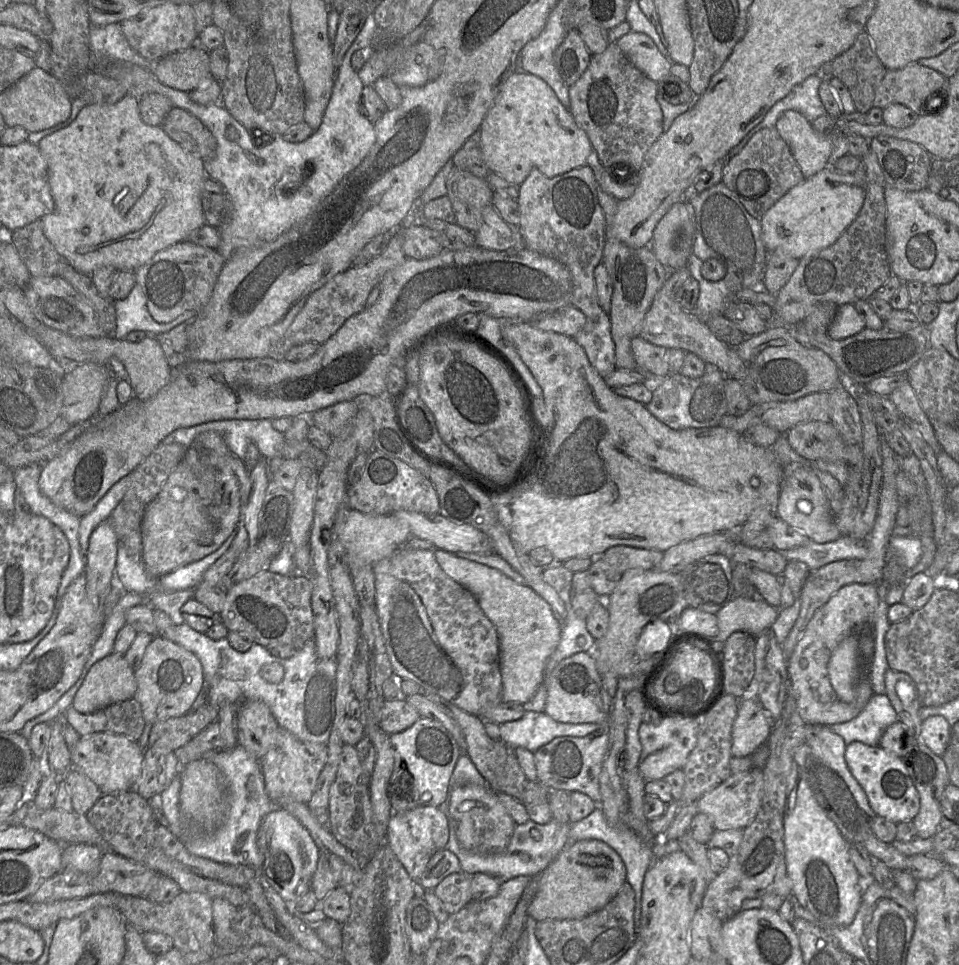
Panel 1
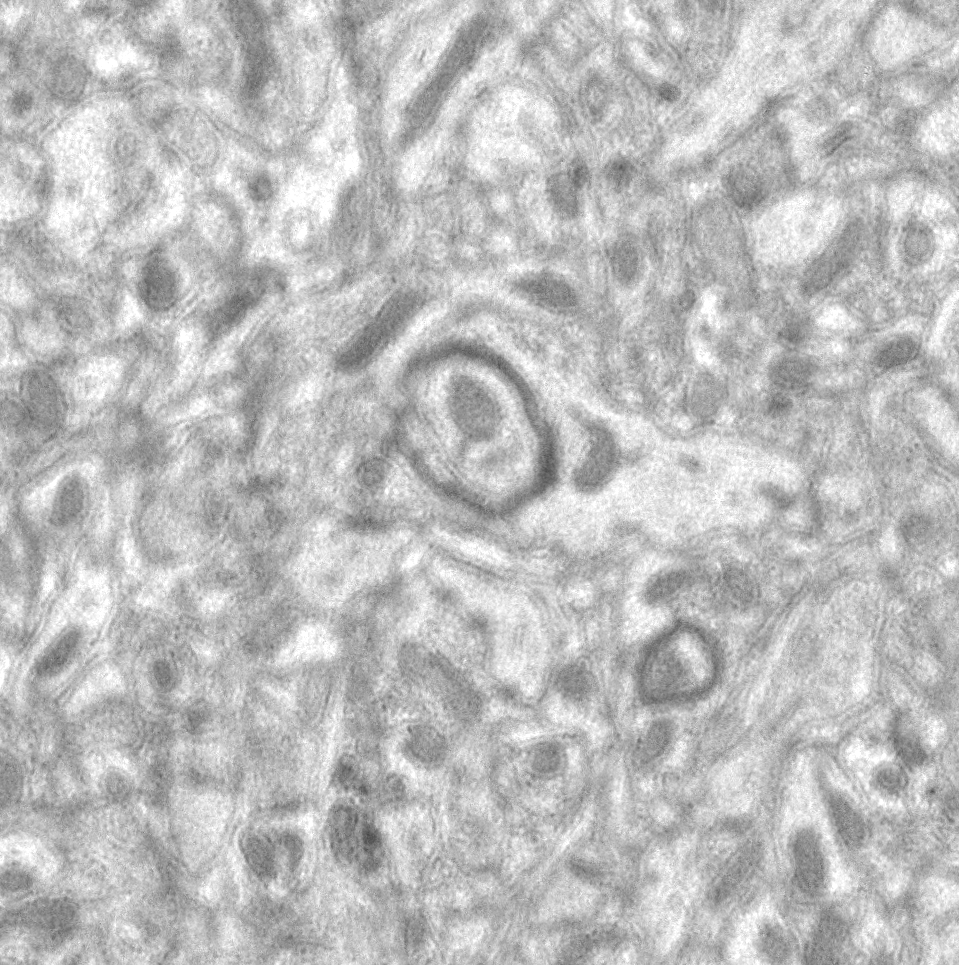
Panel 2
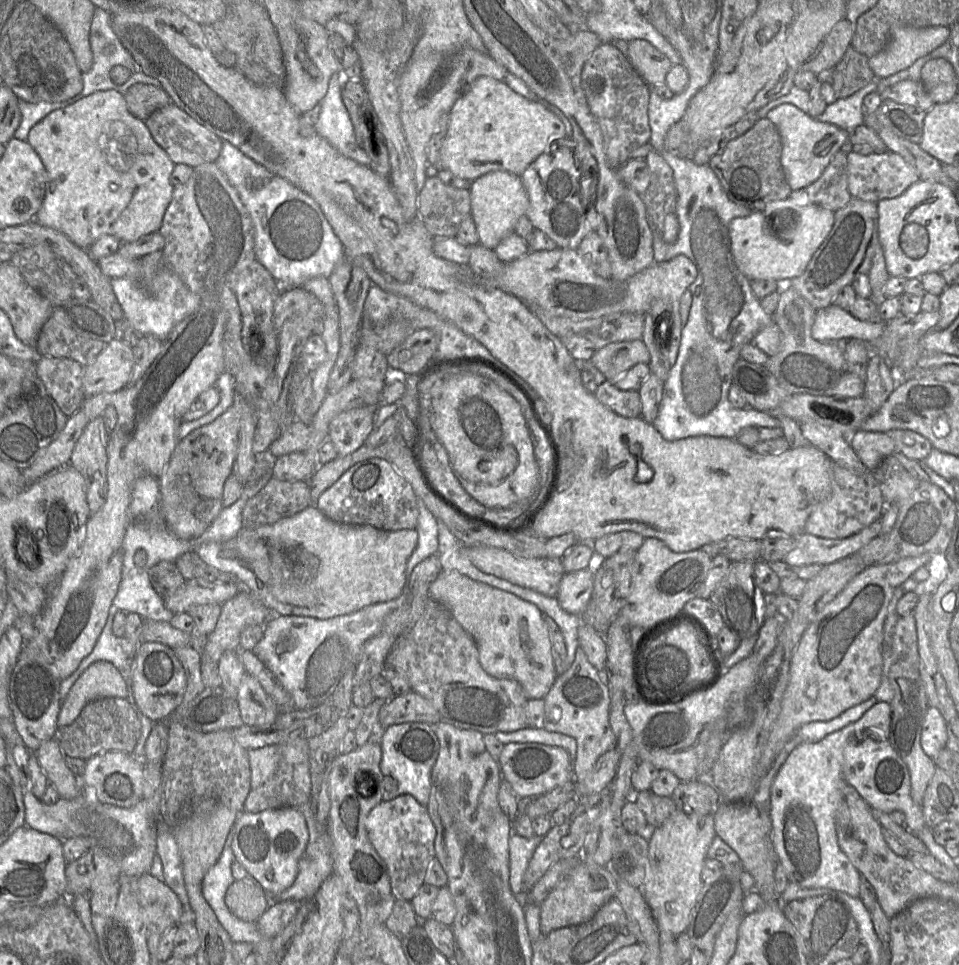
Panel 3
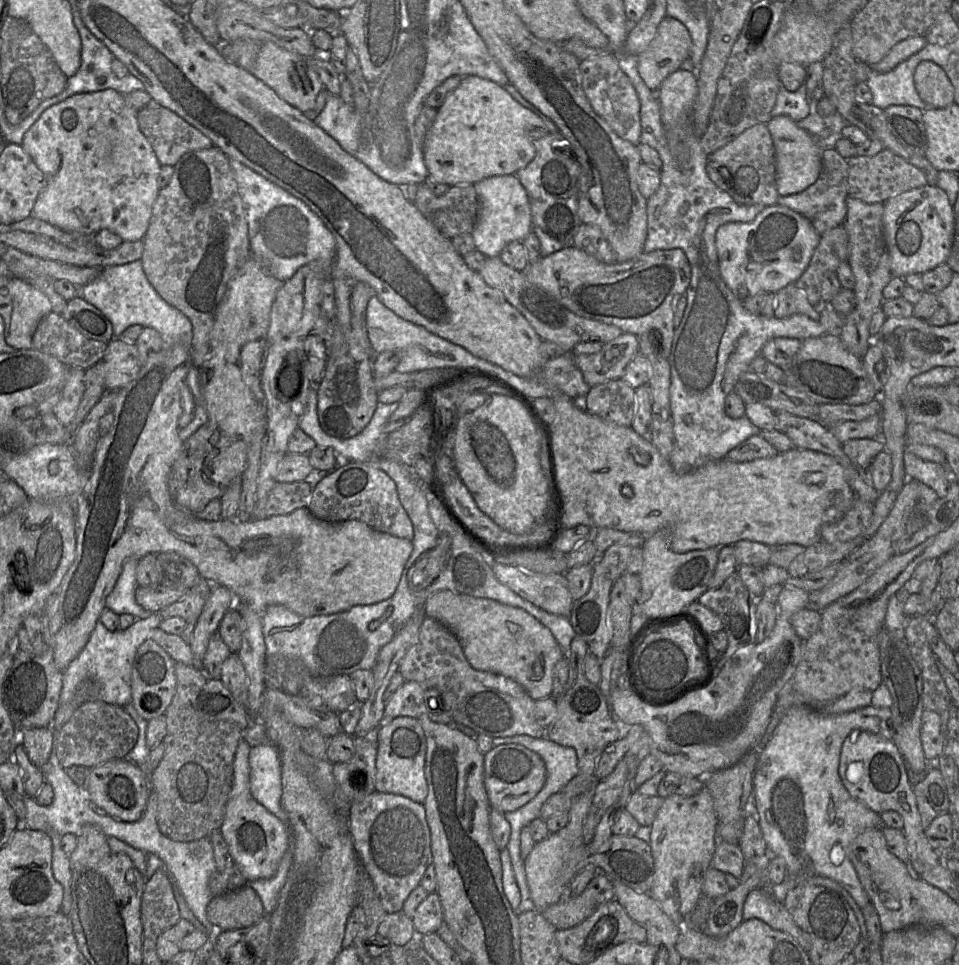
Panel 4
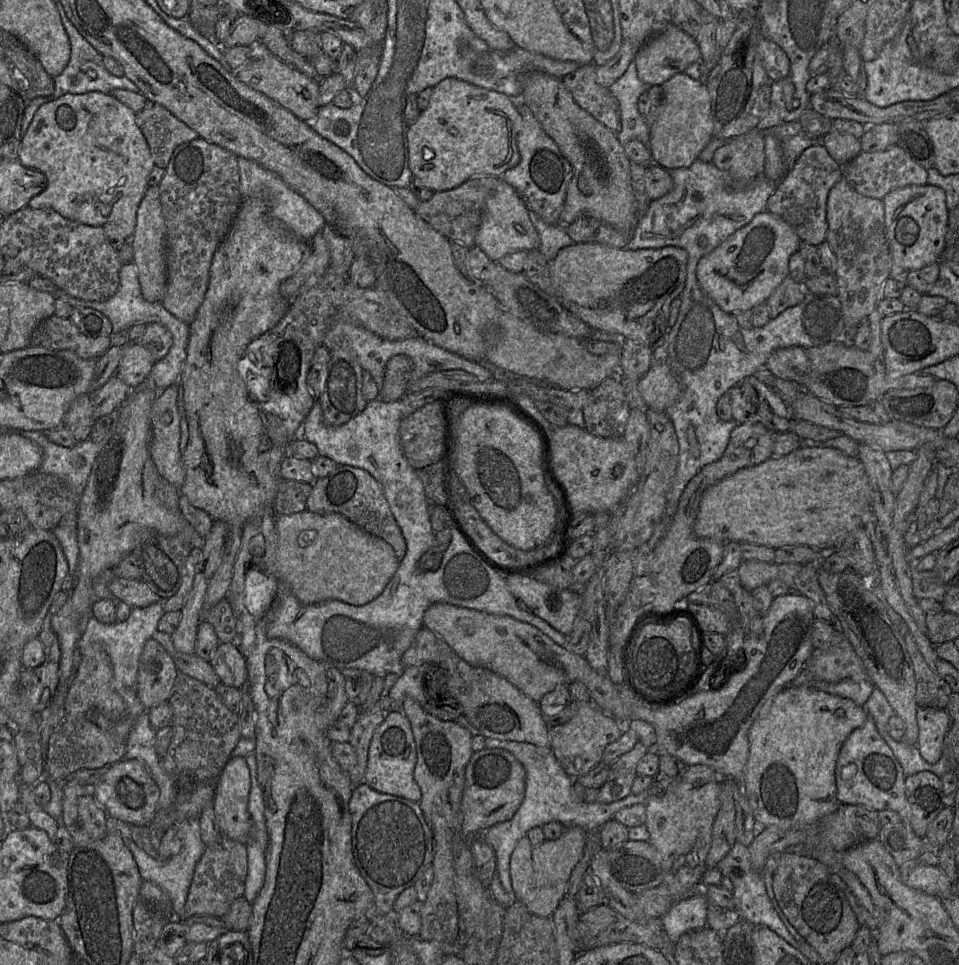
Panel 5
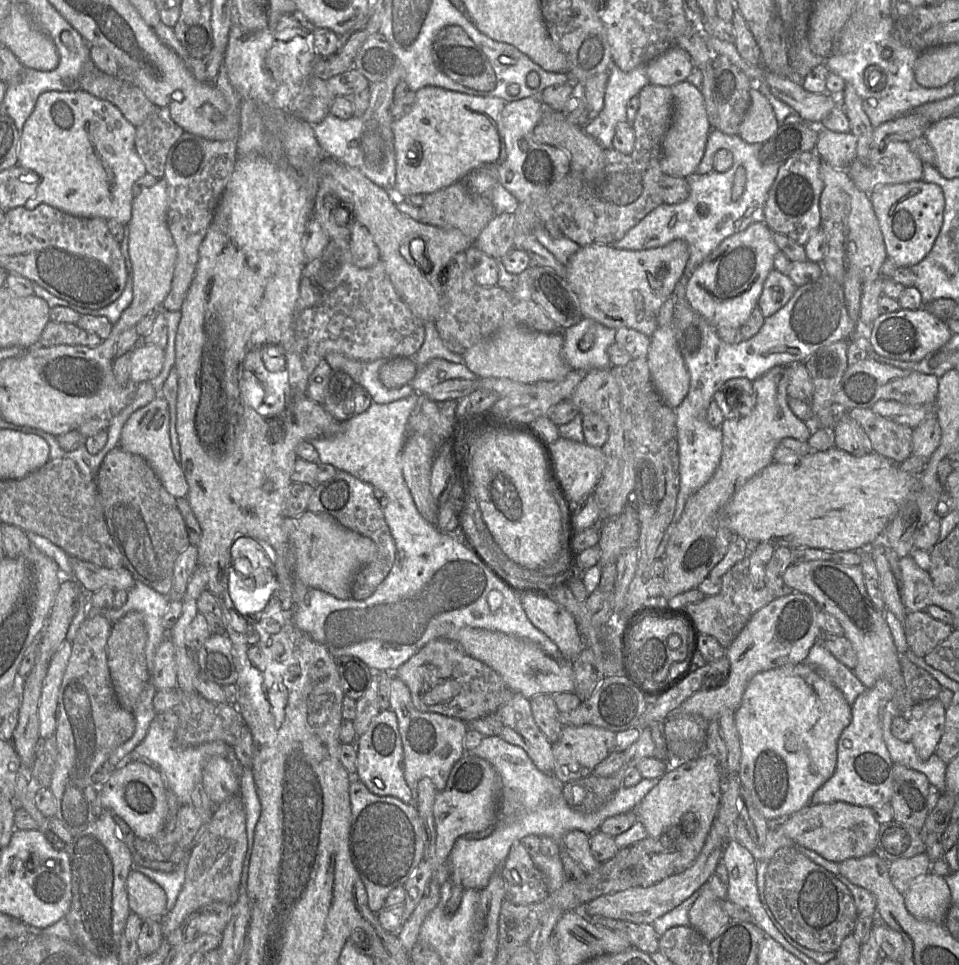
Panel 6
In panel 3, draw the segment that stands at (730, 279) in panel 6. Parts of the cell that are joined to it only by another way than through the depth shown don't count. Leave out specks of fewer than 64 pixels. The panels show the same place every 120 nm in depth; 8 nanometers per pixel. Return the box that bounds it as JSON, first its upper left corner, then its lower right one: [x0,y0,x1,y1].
[730,200,835,284]

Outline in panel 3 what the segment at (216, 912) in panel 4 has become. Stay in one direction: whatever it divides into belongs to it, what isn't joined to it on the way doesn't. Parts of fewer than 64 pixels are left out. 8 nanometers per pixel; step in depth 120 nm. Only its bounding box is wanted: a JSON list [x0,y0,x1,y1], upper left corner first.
[225,881,270,922]

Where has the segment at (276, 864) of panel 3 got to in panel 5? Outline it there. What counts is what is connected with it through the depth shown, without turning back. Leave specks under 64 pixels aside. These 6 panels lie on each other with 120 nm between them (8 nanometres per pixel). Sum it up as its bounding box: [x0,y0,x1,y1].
[213,757,253,845]

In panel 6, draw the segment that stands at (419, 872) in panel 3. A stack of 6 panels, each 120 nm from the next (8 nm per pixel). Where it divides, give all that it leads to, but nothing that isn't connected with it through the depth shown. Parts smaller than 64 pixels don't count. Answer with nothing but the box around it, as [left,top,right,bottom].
[349,779,424,913]

